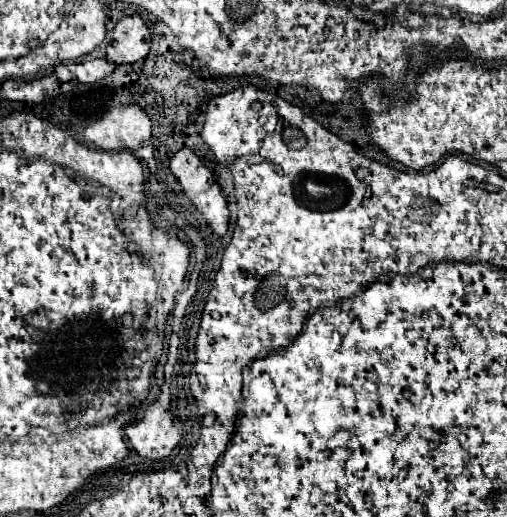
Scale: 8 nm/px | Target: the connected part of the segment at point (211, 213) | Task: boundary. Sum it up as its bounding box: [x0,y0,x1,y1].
[171,147,229,235]

